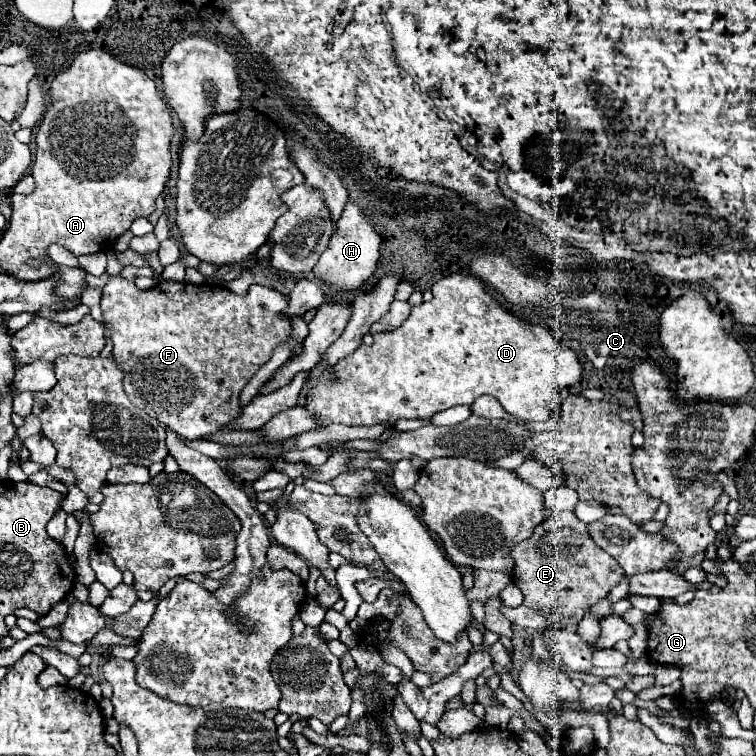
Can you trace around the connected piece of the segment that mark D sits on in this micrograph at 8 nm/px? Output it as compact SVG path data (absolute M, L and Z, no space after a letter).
M450 274L442 280L438 280L434 286L432 286L432 294L434 298L430 302L424 302L420 306L414 306L408 320L392 330L392 332L382 332L382 334L374 334L374 344L372 346L358 346L358 350L354 350L354 354L350 354L348 358L342 358L342 362L338 362L332 372L336 374L336 382L332 384L320 384L316 386L314 390L310 390L308 394L308 404L306 408L316 416L316 422L320 426L328 426L328 424L346 424L346 426L374 426L374 424L380 424L380 422L396 422L400 418L432 418L436 412L442 412L442 410L448 410L452 406L458 406L458 404L466 404L470 406L478 396L482 394L490 394L494 396L508 414L516 416L516 418L522 418L522 420L546 420L550 416L550 410L548 410L548 402L556 398L558 390L562 388L570 388L574 386L578 380L580 380L580 374L582 374L582 366L576 358L576 354L558 344L552 334L544 328L544 326L538 326L538 324L530 324L526 320L520 320L516 318L514 314L510 314L506 308L502 308L488 292L486 292L486 284L480 280L480 278L474 278L470 274Z

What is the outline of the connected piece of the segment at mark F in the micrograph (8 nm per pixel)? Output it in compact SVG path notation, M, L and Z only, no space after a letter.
M108 254L108 272L110 272L110 280L108 284L104 286L104 294L102 294L102 300L100 300L100 308L102 308L102 324L104 326L110 326L110 338L112 338L112 356L116 360L116 364L120 366L120 370L124 372L124 378L122 378L122 384L124 384L124 390L130 398L130 402L134 406L138 406L140 410L144 410L146 414L154 414L154 418L158 418L158 422L170 430L174 430L176 434L180 436L186 436L186 438L200 438L200 436L206 436L206 434L212 434L216 430L220 430L220 426L224 424L230 424L234 422L238 416L240 416L240 400L238 400L238 394L240 390L248 384L248 380L254 376L254 372L270 360L272 356L272 350L284 342L290 334L292 334L292 324L288 318L284 318L280 312L286 308L288 300L284 294L280 294L278 290L274 288L268 288L268 286L260 286L260 284L252 284L250 290L242 296L230 292L228 288L224 286L214 286L214 284L200 284L200 286L194 286L194 284L188 284L188 282L158 282L154 288L150 290L140 290L134 282L130 280L124 280L120 276L120 270L122 266L116 262L116 258L112 254Z

